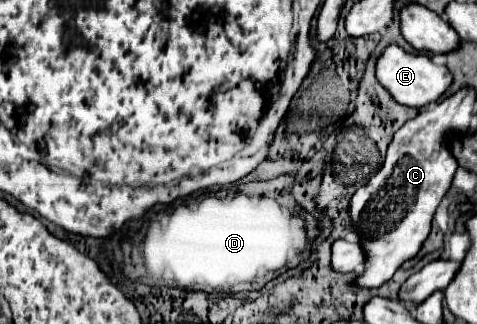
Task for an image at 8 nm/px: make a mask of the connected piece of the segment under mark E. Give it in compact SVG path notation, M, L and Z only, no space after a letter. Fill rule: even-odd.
M389 44L383 54L377 58L375 64L375 76L377 82L399 102L405 106L425 106L429 102L435 102L453 82L453 76L449 74L447 66L437 66L433 64L427 56L423 54L409 54L397 44Z

